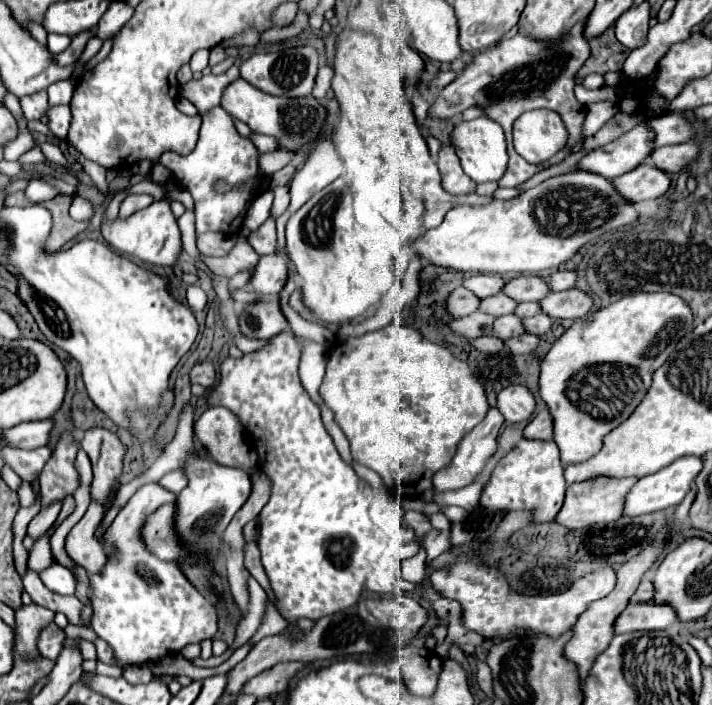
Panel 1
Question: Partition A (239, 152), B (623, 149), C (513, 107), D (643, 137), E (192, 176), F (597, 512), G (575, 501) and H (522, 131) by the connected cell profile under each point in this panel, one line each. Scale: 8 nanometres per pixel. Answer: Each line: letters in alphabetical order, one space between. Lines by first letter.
A E
B D
C
F G
H

